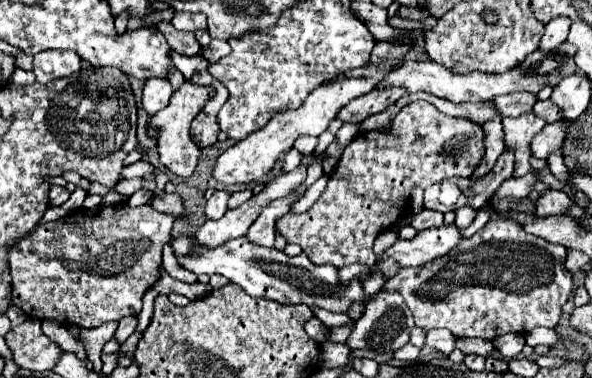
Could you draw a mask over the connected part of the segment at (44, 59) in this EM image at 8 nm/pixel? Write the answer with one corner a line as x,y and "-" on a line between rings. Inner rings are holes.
42,51
34,57
34,73
38,83
48,83
58,77
78,73
82,65
76,51

